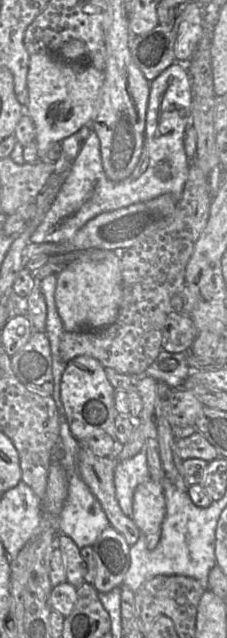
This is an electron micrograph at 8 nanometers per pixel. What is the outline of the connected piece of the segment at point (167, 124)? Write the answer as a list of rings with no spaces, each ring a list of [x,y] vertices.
[[[177,61],[150,82],[143,154],[133,173],[119,182],[111,181],[106,176],[102,165],[100,140],[97,133],[93,130],[82,145],[76,158],[70,162],[70,168],[66,178],[52,205],[39,226],[30,236],[32,242],[60,243],[73,237],[89,220],[101,213],[148,201],[160,195],[169,194],[178,201],[182,196],[190,170],[190,159],[184,149],[184,133],[191,126],[192,102],[193,92],[189,72]]]

